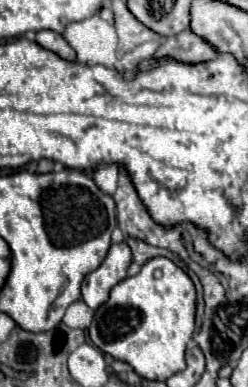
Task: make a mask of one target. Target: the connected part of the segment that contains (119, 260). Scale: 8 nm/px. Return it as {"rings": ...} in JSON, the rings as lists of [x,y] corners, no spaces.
{"rings":[[[126,243],[112,245],[104,263],[96,271],[86,275],[86,281],[82,285],[82,299],[86,301],[86,305],[98,309],[102,303],[106,303],[110,289],[126,277],[130,263],[130,247]]]}

